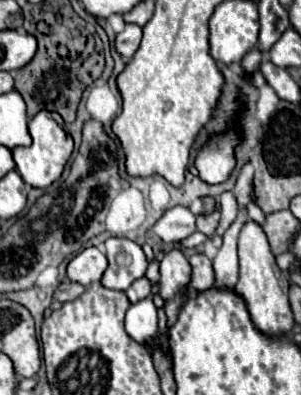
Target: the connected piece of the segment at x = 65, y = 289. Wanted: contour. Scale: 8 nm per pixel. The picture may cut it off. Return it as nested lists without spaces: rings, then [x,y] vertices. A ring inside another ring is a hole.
[[[63,279],[63,281],[61,281],[61,285],[59,285],[59,287],[57,287],[57,291],[55,291],[55,299],[57,299],[59,303],[73,301],[73,299],[77,299],[83,291],[85,291],[85,287],[83,287],[83,285],[73,283],[73,281],[69,281],[69,279]]]

